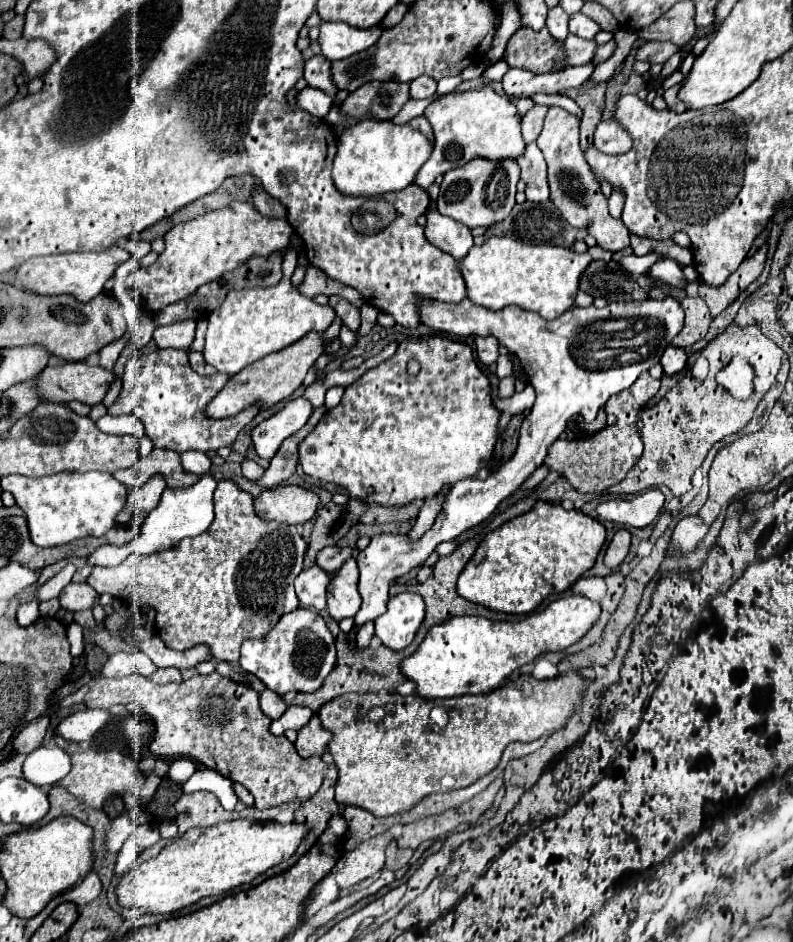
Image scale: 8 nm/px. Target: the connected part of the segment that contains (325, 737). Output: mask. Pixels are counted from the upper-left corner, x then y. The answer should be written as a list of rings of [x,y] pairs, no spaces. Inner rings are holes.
[[[316,715],[308,721],[308,725],[304,725],[298,731],[298,739],[294,741],[294,747],[298,751],[300,757],[308,759],[312,755],[322,755],[326,751],[326,743],[332,739],[330,731],[324,731],[320,727],[320,721],[316,719]]]

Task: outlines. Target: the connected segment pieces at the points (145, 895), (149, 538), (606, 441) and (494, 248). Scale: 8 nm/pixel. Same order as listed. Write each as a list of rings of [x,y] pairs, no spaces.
[[[248,819],[226,821],[220,825],[212,825],[212,827],[190,829],[180,839],[174,839],[170,845],[166,845],[154,859],[130,869],[116,885],[116,901],[122,907],[136,907],[136,909],[142,909],[152,915],[178,911],[182,907],[188,907],[188,905],[200,901],[202,897],[222,895],[242,883],[250,883],[254,877],[258,877],[266,869],[286,861],[298,849],[298,845],[306,837],[306,833],[308,833],[308,827],[300,825],[300,823],[280,825],[274,821],[248,821]]]
[[[205,474],[198,479],[198,483],[190,485],[190,487],[180,487],[180,489],[164,489],[162,499],[158,503],[158,507],[146,517],[140,533],[126,545],[110,545],[104,543],[100,545],[88,559],[86,563],[96,567],[96,565],[104,565],[104,567],[112,567],[112,565],[120,565],[130,553],[156,553],[156,551],[164,551],[168,547],[174,547],[176,543],[180,543],[180,539],[186,537],[196,537],[200,533],[204,533],[212,521],[214,521],[214,507],[212,507],[212,493],[217,487],[217,481],[210,474]]]
[[[644,371],[640,379],[636,379],[636,383],[628,387],[628,391],[614,395],[604,405],[606,413],[612,413],[616,417],[614,425],[600,429],[598,433],[586,439],[568,439],[568,441],[556,439],[556,443],[548,447],[544,465],[548,465],[550,471],[558,471],[580,493],[604,491],[620,483],[642,455],[644,445],[640,439],[640,431],[636,427],[636,421],[638,421],[638,413],[642,411],[642,407],[658,393],[658,389],[660,389],[660,379],[654,379],[648,371]]]
[[[488,237],[480,247],[474,245],[460,261],[460,273],[466,283],[466,297],[472,303],[492,311],[518,305],[540,313],[544,319],[556,319],[574,305],[578,281],[592,257],[554,245],[532,245],[510,237]]]

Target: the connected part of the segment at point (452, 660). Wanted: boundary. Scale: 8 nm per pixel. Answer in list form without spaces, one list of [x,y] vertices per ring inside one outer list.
[[[582,595],[560,597],[546,609],[526,615],[522,621],[492,621],[484,617],[450,617],[434,625],[414,655],[400,663],[402,675],[416,683],[422,699],[448,699],[458,695],[488,693],[518,667],[534,661],[540,653],[564,651],[596,623],[600,605]]]

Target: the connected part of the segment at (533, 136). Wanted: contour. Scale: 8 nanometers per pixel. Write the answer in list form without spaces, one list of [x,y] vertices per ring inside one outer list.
[[[534,105],[524,117],[522,117],[522,137],[526,143],[532,143],[538,139],[538,133],[542,131],[542,123],[544,123],[544,115],[546,115],[548,107],[542,105]]]

